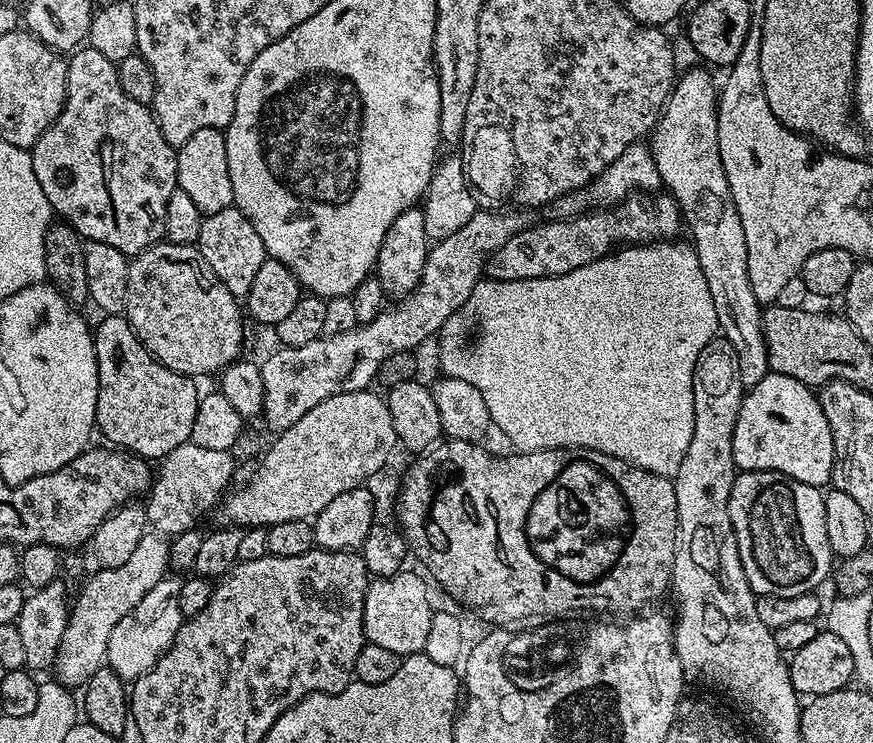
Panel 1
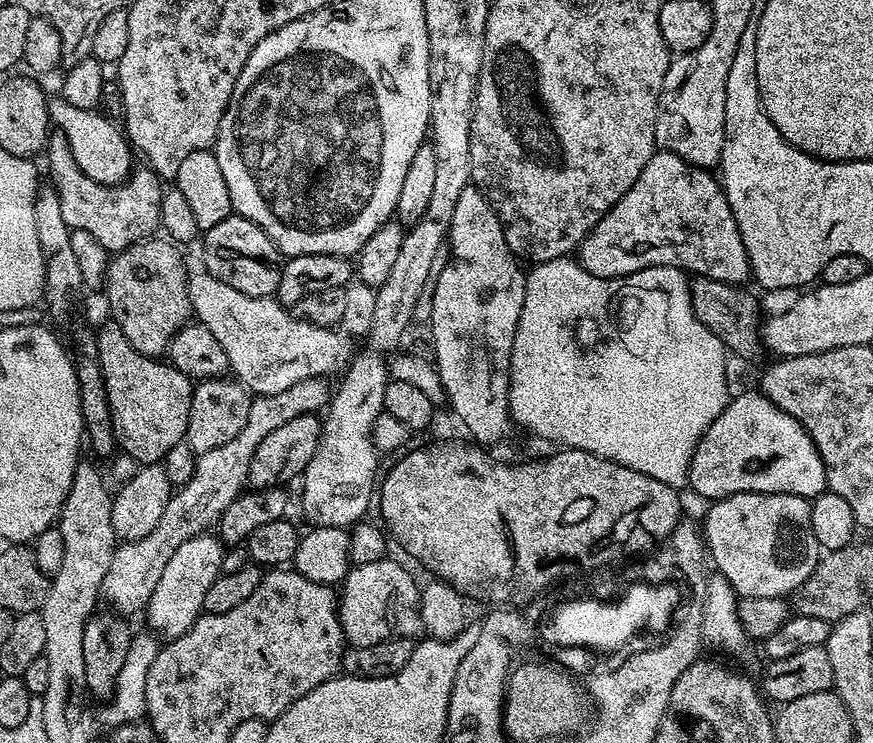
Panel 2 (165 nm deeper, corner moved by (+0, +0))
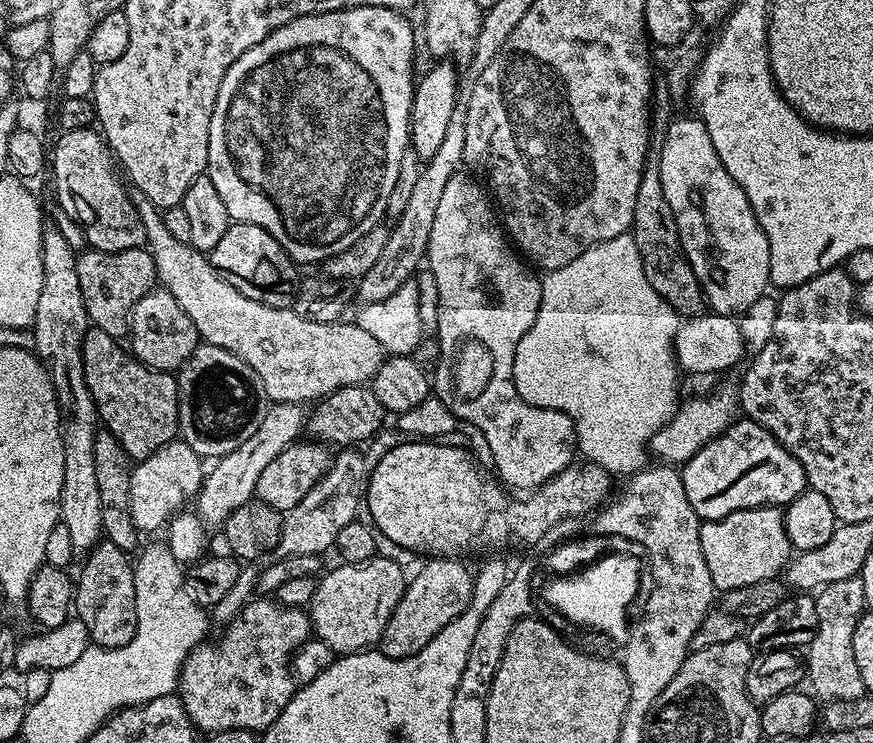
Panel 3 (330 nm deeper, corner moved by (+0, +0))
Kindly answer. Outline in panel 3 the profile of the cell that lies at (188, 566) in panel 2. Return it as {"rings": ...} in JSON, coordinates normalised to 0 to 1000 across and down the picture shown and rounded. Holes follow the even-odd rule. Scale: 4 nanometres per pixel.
{"rings":[[[313,542],[305,563],[300,563],[300,573],[296,573],[292,584],[282,590],[282,595],[277,595],[277,600],[273,600],[263,611],[251,615],[244,623],[247,624],[244,630],[242,626],[237,631],[234,651],[222,674],[223,693],[229,696],[235,712],[251,712],[259,703],[259,697],[268,692],[268,686],[273,686],[273,681],[292,669],[296,642],[300,638],[300,631],[309,623],[309,616],[318,616],[323,606],[328,606],[345,591],[351,569],[348,552],[351,549],[347,542]]]}

